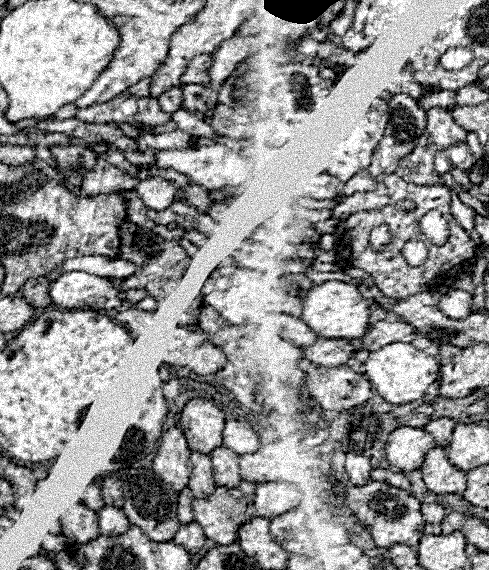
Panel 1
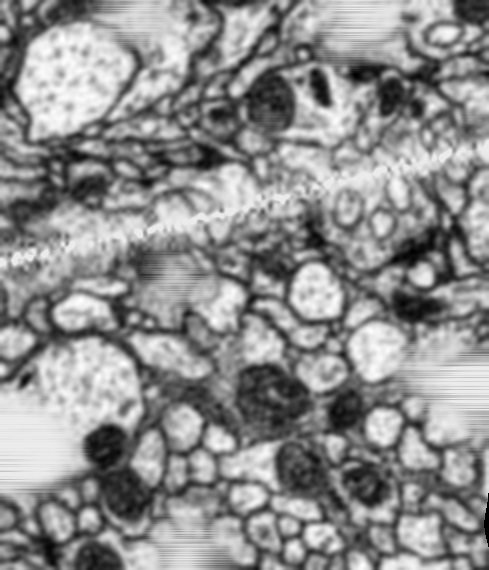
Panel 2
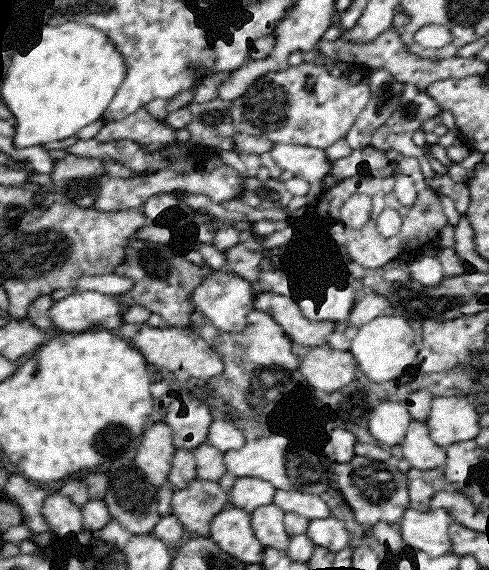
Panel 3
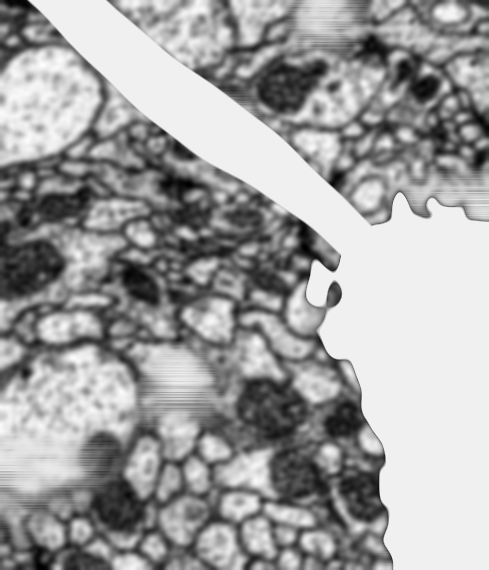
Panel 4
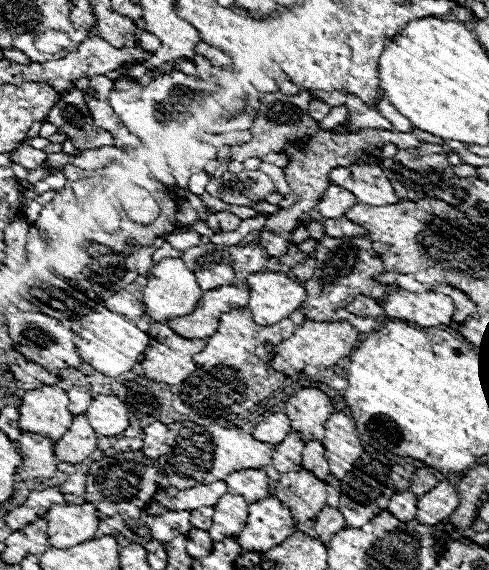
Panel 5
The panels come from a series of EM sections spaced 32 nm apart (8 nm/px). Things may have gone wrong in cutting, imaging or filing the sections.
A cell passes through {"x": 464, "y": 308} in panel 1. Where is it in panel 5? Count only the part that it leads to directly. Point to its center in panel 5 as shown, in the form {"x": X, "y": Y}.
{"x": 72, "y": 258}

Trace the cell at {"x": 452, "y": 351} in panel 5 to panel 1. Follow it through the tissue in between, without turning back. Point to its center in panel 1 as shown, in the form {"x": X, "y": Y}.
{"x": 68, "y": 379}

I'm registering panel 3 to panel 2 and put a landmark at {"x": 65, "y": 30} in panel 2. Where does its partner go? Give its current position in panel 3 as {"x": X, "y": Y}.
{"x": 58, "y": 33}

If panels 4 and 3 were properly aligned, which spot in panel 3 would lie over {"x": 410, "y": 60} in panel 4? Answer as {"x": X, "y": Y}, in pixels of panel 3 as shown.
{"x": 393, "y": 82}

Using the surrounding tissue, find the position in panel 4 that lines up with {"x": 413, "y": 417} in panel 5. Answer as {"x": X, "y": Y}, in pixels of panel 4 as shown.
{"x": 70, "y": 437}

